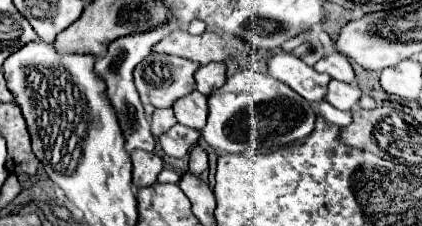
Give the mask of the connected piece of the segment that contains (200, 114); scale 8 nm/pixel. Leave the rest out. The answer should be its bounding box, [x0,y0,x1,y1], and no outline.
[173,91,207,131]

